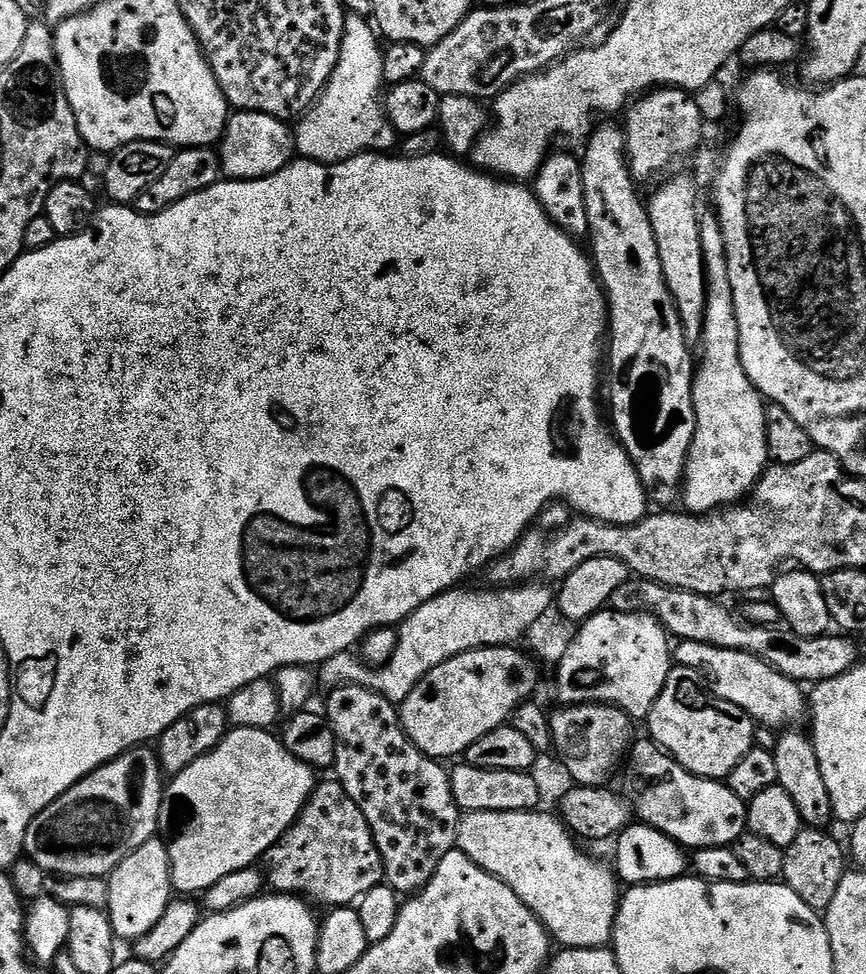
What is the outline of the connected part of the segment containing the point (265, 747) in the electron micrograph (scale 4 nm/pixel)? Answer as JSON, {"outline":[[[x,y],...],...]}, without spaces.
{"outline":[[[233,727],[217,748],[171,777],[166,796],[171,803],[172,800],[176,803],[180,825],[176,828],[176,837],[168,844],[168,853],[172,863],[172,886],[177,893],[203,894],[218,882],[218,878],[226,878],[226,874],[234,874],[234,870],[253,867],[256,859],[268,853],[300,817],[314,787],[314,769],[290,754],[283,739],[272,734],[263,728]]]}

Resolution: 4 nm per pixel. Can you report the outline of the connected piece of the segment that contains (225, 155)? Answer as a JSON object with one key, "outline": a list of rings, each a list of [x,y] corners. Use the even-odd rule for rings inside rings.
{"outline":[[[233,111],[218,145],[220,170],[226,180],[257,180],[278,174],[294,159],[294,132],[285,121],[261,112]]]}

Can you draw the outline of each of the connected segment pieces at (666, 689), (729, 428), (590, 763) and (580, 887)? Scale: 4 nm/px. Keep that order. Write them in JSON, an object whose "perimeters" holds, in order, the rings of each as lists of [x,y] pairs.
{"perimeters":[[[[680,666],[673,667],[672,673],[666,678],[666,686],[662,686],[662,694],[658,694],[658,698],[654,702],[654,706],[646,714],[646,720],[648,720],[648,728],[650,731],[651,739],[655,740],[669,756],[672,756],[676,761],[678,761],[681,766],[683,766],[687,772],[693,772],[695,776],[704,776],[707,780],[719,780],[723,781],[732,771],[734,766],[738,766],[738,762],[742,762],[742,758],[747,754],[747,752],[752,751],[754,745],[757,743],[756,731],[758,731],[757,725],[754,723],[752,717],[747,716],[742,709],[738,706],[734,706],[730,702],[726,702],[722,698],[718,698],[715,691],[706,683],[705,680],[699,676],[692,668],[680,668]]],[[[701,211],[700,241],[708,297],[704,303],[704,330],[700,333],[698,363],[692,378],[692,405],[696,415],[694,438],[684,463],[682,504],[689,513],[707,514],[739,504],[756,487],[769,467],[766,401],[750,382],[740,361],[738,324],[729,290],[725,246],[713,211]]],[[[575,704],[563,705],[557,707],[556,712],[552,712],[549,720],[551,722],[551,734],[554,752],[557,752],[558,758],[569,776],[573,779],[575,785],[603,787],[610,774],[621,767],[623,760],[627,757],[629,750],[634,742],[632,736],[633,719],[620,708],[611,704]]],[[[543,811],[535,812],[469,812],[461,815],[460,829],[456,835],[456,842],[459,851],[468,855],[478,866],[482,866],[482,870],[489,872],[491,876],[496,876],[505,884],[510,886],[510,890],[514,890],[514,894],[518,894],[518,898],[524,905],[531,910],[534,915],[544,923],[544,927],[548,929],[551,939],[557,940],[557,945],[566,948],[603,948],[612,939],[612,931],[614,930],[614,922],[616,921],[616,910],[618,907],[618,891],[616,892],[616,884],[618,885],[618,876],[611,867],[608,868],[604,864],[599,864],[596,860],[591,860],[586,853],[580,852],[581,845],[577,843],[571,832],[564,827],[563,823],[555,815],[543,816]]]]}

